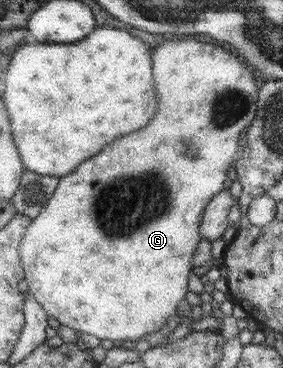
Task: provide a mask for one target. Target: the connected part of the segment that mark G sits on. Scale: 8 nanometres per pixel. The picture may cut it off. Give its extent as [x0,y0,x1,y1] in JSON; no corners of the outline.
[19,39,259,342]

